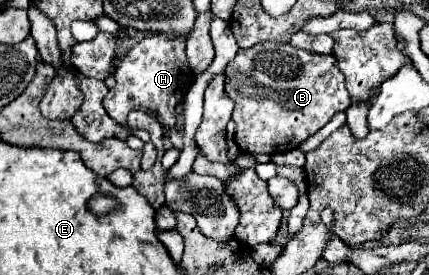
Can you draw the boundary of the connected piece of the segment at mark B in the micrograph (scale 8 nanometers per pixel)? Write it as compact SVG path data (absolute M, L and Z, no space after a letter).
M258 43L250 49L240 49L232 63L226 67L226 95L234 101L232 119L236 123L236 143L246 153L268 153L274 155L284 149L296 149L306 137L324 127L336 111L346 111L350 107L350 95L344 87L344 77L336 67L332 55L308 53L290 47L290 43Z

